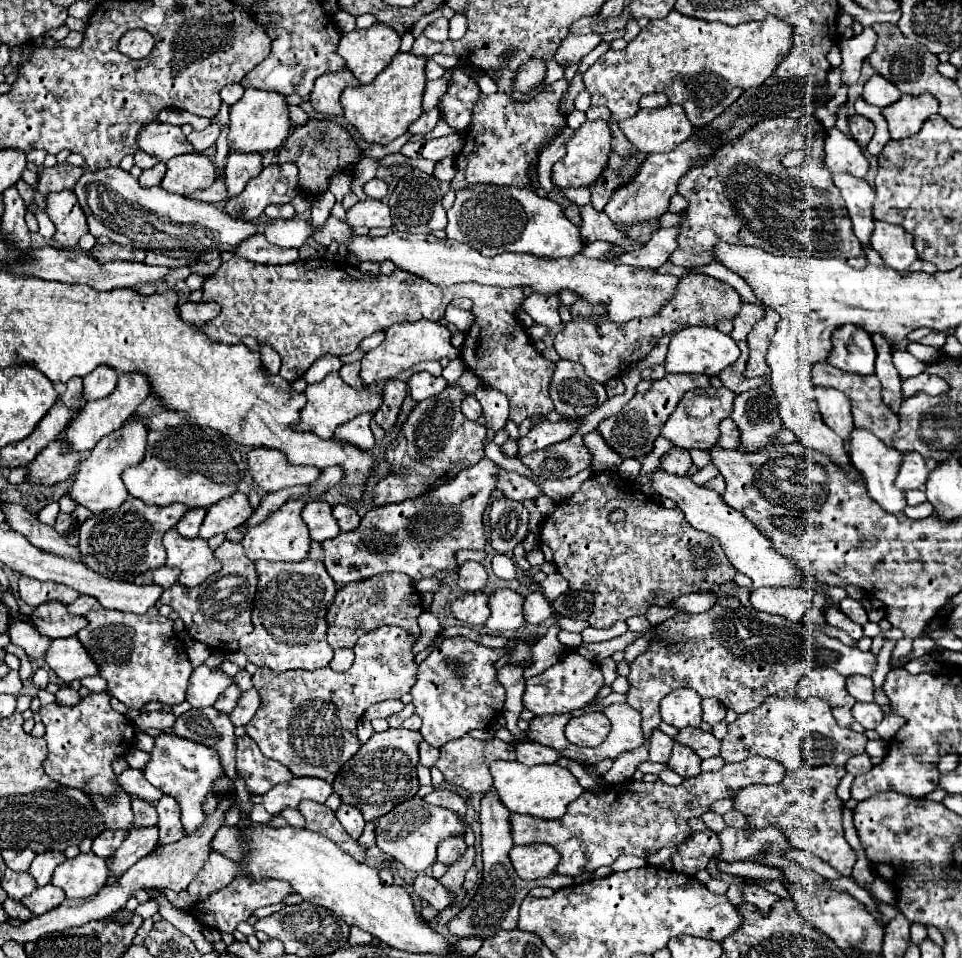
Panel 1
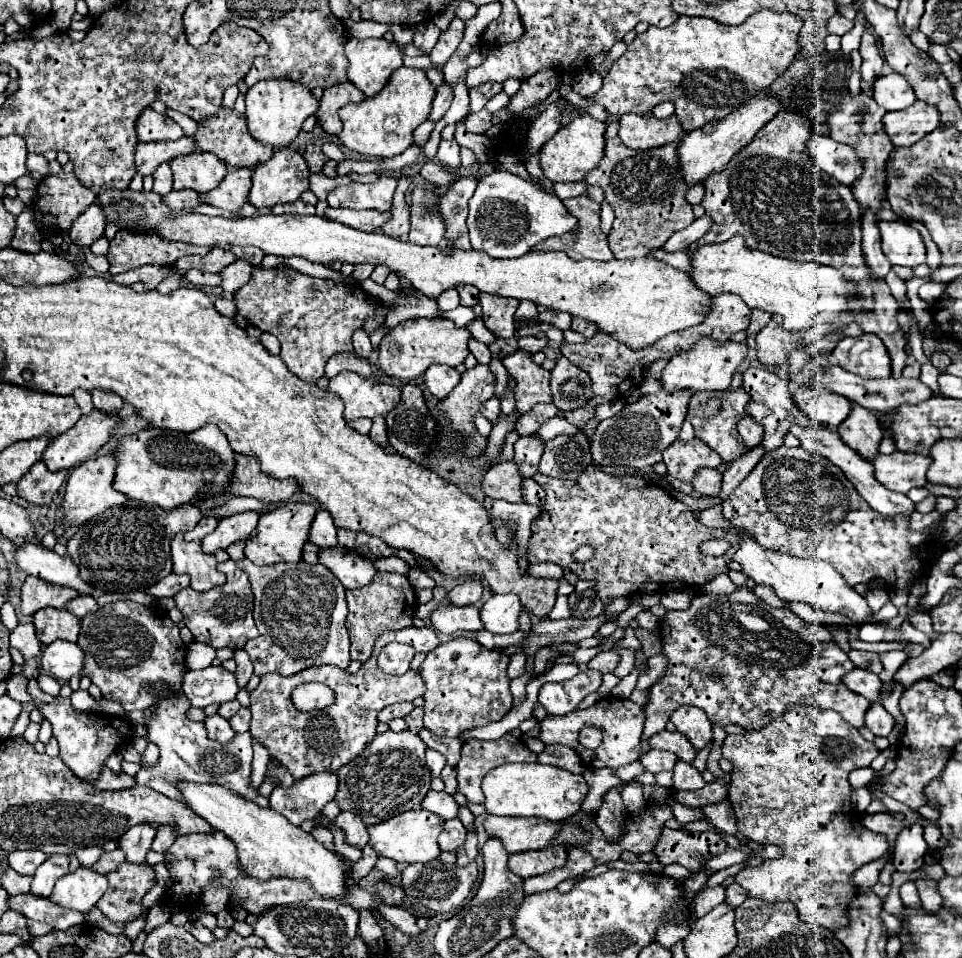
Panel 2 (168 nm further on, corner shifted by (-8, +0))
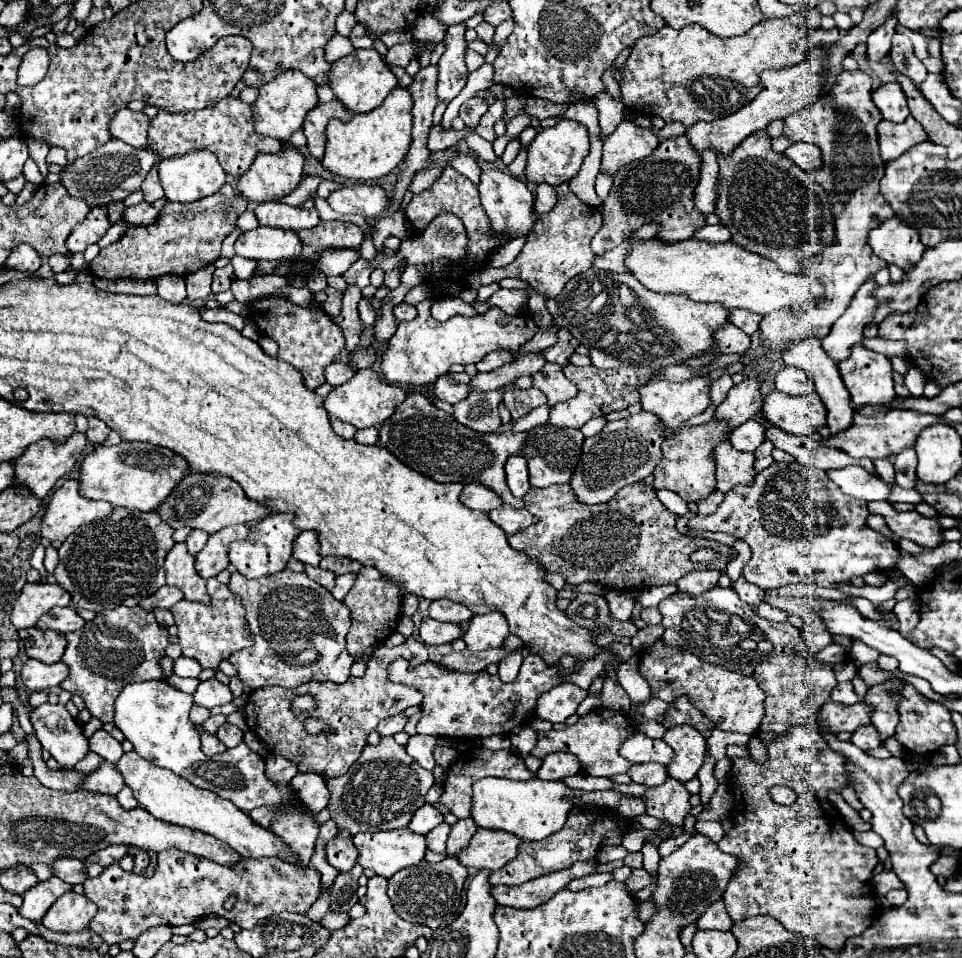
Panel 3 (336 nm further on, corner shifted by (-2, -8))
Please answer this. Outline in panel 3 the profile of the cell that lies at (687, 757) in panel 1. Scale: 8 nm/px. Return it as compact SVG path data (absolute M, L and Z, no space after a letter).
M667 778L663 786L649 788L643 796L647 806L645 812L661 822L661 826L655 830L661 840L671 838L673 830L681 828L685 816L691 812L691 804L689 804L691 794L687 792L685 784L679 780Z

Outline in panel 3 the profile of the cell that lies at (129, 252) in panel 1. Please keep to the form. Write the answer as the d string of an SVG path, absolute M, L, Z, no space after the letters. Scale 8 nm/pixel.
M229 184L217 194L189 204L165 202L153 224L129 228L115 244L101 248L99 256L89 264L89 270L93 276L107 280L157 280L165 274L193 274L221 256L223 240L235 230L235 222L245 210L247 200L243 200L243 196L239 196Z

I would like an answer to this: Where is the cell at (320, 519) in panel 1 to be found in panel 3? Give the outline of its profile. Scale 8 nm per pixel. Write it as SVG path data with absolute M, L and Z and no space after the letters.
M301 532L295 538L293 558L297 558L303 564L309 564L309 566L319 566L321 556L319 556L319 544L317 544L315 532Z

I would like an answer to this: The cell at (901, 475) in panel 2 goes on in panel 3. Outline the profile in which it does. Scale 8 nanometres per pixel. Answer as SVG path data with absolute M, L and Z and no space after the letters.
M847 466L839 470L829 470L827 472L829 480L833 480L843 494L861 498L861 500L885 500L891 494L891 484L883 482L879 476L871 476L859 466Z

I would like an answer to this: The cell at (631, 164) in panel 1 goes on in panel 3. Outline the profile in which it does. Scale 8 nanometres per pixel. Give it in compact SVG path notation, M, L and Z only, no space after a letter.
M687 136L661 140L651 156L627 164L619 174L613 176L613 188L601 206L603 226L595 234L591 248L595 254L605 254L619 246L633 230L649 222L659 222L661 230L657 236L665 242L681 242L691 238L699 228L703 228L705 214L693 204L693 190L699 184L701 156L687 140Z

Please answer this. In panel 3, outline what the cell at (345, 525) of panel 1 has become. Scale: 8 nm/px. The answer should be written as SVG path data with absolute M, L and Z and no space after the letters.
M329 556L329 558L321 560L321 568L337 572L337 576L341 576L341 574L347 574L347 572L357 574L363 566L359 562L355 562L355 560L349 560L349 558L333 558L333 556Z

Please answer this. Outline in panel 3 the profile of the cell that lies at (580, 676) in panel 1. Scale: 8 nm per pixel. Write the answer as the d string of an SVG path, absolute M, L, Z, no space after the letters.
M563 682L539 698L535 714L537 718L553 724L565 722L571 714L575 714L577 706L587 698L587 694L587 690L581 690L571 682Z

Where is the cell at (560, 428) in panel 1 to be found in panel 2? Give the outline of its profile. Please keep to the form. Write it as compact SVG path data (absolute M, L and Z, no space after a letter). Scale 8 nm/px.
M537 434L519 438L515 442L515 456L513 456L513 460L521 468L523 478L531 478L537 472L537 466L539 466L539 460L543 456L543 450L545 450L545 442Z

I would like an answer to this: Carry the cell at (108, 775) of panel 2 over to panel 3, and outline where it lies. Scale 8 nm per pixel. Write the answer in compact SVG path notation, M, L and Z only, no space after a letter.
M29 734L29 736L25 736L25 742L29 746L27 758L33 764L33 776L43 786L53 788L53 790L79 790L79 784L83 782L85 774L75 772L75 770L51 770L51 768L47 768L45 760L41 756L41 744L37 742L37 736Z

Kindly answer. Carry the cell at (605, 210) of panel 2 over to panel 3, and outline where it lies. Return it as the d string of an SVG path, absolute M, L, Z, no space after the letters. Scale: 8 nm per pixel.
M599 173L595 180L595 190L599 198L605 199L612 187L613 181L609 176Z

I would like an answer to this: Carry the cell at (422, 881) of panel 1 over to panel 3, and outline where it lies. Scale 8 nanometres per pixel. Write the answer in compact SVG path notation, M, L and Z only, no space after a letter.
M447 856L437 864L429 864L423 860L417 866L409 866L393 874L389 878L387 892L395 912L403 920L411 924L425 924L433 932L437 932L439 928L451 924L461 914L461 890L465 878L467 878L467 868L463 868L453 856Z

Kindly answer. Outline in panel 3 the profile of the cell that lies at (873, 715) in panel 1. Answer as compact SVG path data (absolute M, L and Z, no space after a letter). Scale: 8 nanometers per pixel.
M873 726L859 728L859 730L855 730L855 732L853 732L851 742L853 742L857 748L861 748L863 752L869 752L869 750L873 750L873 748L877 748L877 746L879 746L879 734L875 732L875 728L873 728Z

